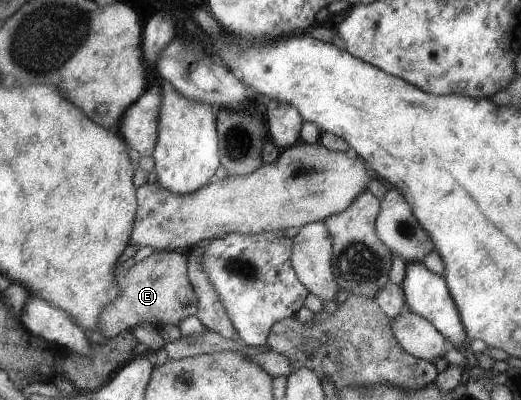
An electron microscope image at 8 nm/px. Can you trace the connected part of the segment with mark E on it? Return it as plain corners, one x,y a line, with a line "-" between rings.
154,250
147,258
137,261
130,269
117,268
116,278
121,294
102,311
98,331
109,339
135,329
142,323
180,325
200,309
196,289
189,280
189,260
185,253

